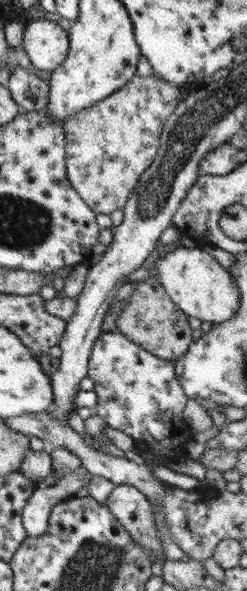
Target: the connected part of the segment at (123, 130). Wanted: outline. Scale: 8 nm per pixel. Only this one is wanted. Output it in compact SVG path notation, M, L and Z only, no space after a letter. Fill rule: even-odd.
M134 75L117 92L106 96L101 102L74 113L64 121L65 173L70 186L94 215L109 215L124 207L127 197L139 181L140 175L150 166L158 150L158 138L167 116L170 116L180 102L182 91L192 86L172 86L158 76Z

